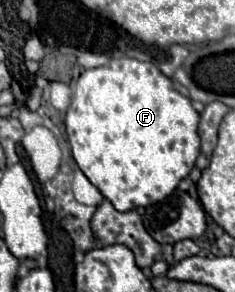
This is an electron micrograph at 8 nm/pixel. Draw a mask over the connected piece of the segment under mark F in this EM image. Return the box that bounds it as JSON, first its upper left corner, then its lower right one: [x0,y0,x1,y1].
[66,52,200,212]

